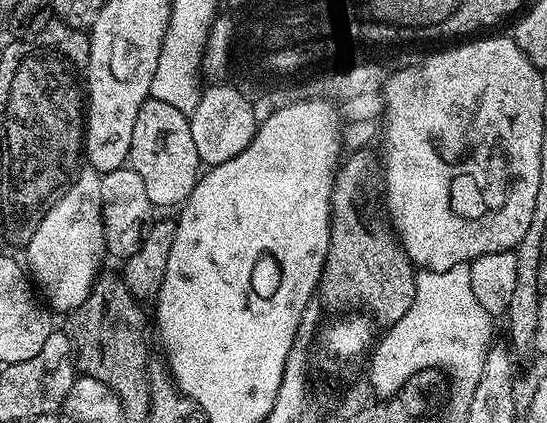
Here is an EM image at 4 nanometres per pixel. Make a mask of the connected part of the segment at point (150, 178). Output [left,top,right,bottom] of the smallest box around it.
[128,96,202,207]

